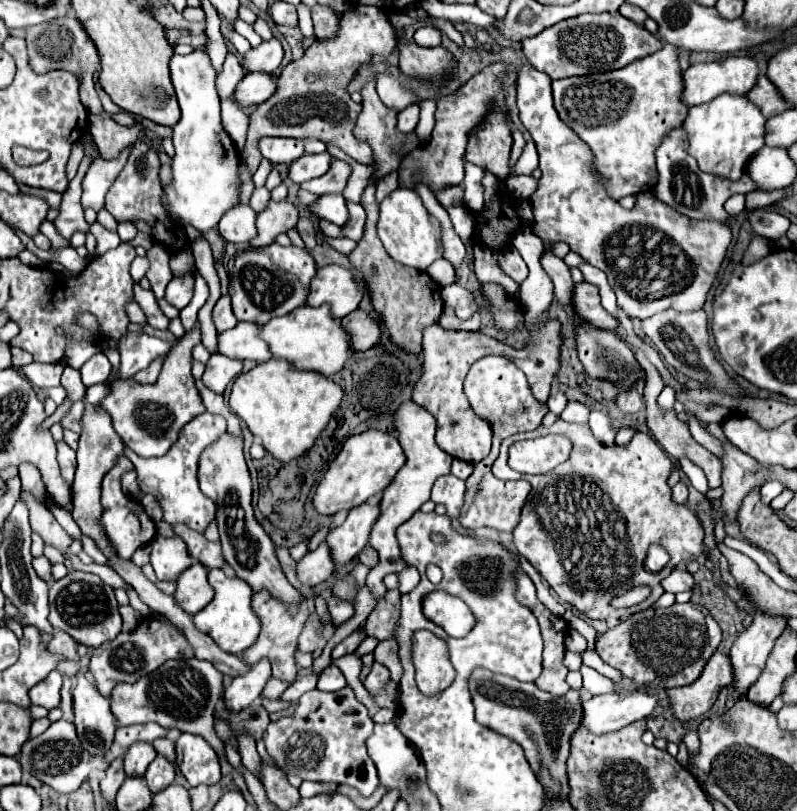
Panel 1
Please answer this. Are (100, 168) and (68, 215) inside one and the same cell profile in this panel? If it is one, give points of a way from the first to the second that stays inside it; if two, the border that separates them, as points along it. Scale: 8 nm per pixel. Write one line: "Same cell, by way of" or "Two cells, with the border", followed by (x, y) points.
Two cells, with the border (84, 210), (81, 203), (82, 182), (92, 163)

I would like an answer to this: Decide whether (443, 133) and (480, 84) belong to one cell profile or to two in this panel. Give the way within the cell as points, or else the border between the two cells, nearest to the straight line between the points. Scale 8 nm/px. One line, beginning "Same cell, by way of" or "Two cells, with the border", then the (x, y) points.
Same cell, by way of (462, 106)

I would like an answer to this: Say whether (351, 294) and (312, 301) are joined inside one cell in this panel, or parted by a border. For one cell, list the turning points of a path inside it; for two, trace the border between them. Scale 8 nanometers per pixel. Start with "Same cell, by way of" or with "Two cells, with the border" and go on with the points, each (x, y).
Same cell, by way of (337, 297)

